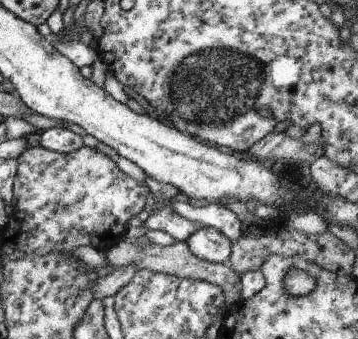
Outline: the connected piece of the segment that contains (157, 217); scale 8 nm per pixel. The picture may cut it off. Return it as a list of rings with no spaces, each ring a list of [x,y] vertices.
[[[153,198],[155,208],[149,211],[148,218],[142,223],[147,230],[160,230],[170,234],[174,240],[184,242],[201,224],[180,217],[172,210],[173,198]]]

